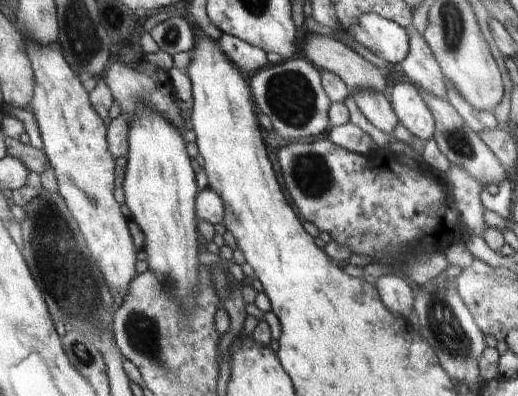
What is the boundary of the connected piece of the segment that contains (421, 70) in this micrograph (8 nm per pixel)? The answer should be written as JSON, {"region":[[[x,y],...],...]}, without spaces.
{"region":[[[409,31],[409,42],[411,43],[411,52],[398,66],[399,70],[403,70],[405,79],[415,86],[421,84],[421,88],[425,92],[429,92],[431,96],[448,100],[447,86],[445,86],[442,70],[431,52],[429,44],[425,42],[423,34]]]}

